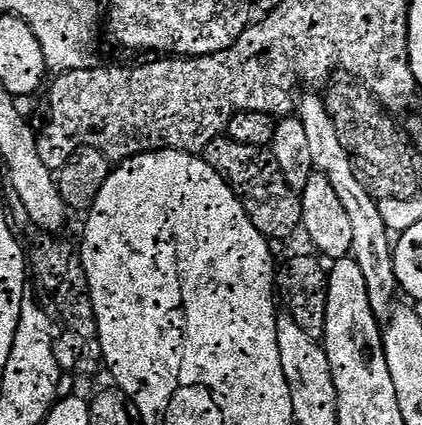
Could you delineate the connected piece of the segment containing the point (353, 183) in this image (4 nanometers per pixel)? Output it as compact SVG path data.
M304 91L303 97L297 100L297 117L305 126L306 139L309 141L310 157L314 171L325 174L329 182L333 182L333 190L337 190L337 198L341 198L341 206L345 206L345 214L349 214L349 226L353 232L389 232L386 222L379 213L380 205L357 182L357 174L351 165L345 146L341 146L341 138L337 138L337 129L333 126L333 118L329 118L327 101L322 95L314 96L314 91Z

